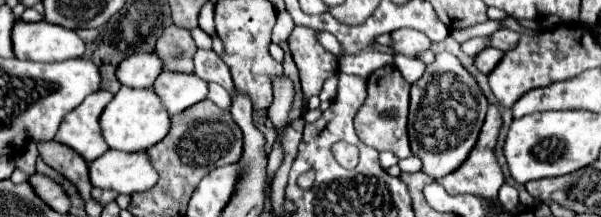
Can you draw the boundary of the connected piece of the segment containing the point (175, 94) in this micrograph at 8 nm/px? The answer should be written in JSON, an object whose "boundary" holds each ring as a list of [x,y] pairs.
{"boundary":[[[162,72],[154,82],[154,90],[160,94],[166,110],[170,114],[178,114],[208,96],[208,82],[196,74]]]}

